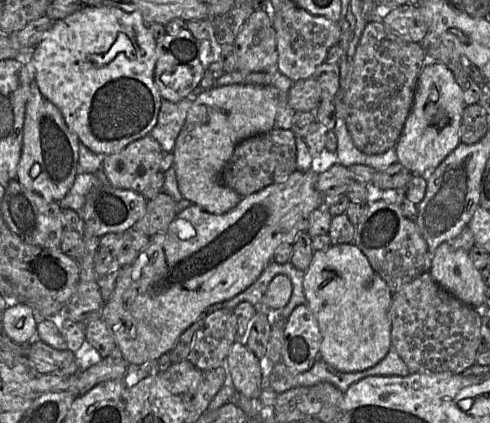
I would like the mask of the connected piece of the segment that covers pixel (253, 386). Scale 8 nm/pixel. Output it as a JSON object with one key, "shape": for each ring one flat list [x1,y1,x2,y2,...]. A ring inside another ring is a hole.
{"shape":[[235,341,225,360,232,386,237,394,259,398,262,391,260,361,246,345]]}

